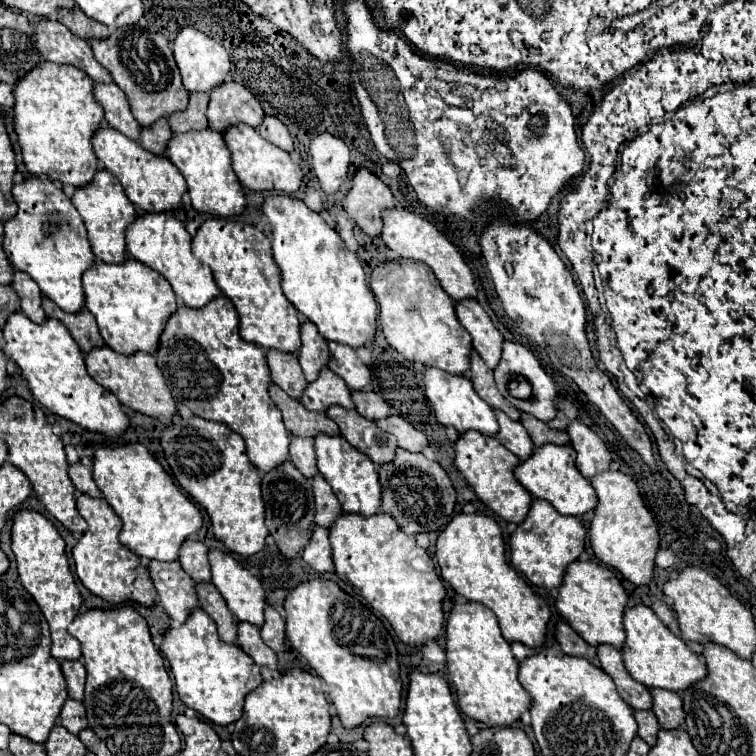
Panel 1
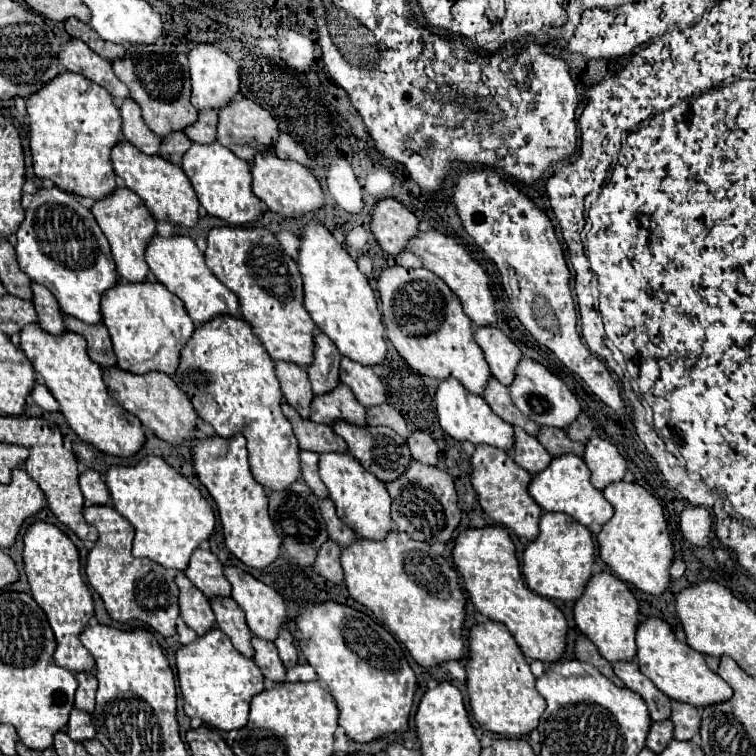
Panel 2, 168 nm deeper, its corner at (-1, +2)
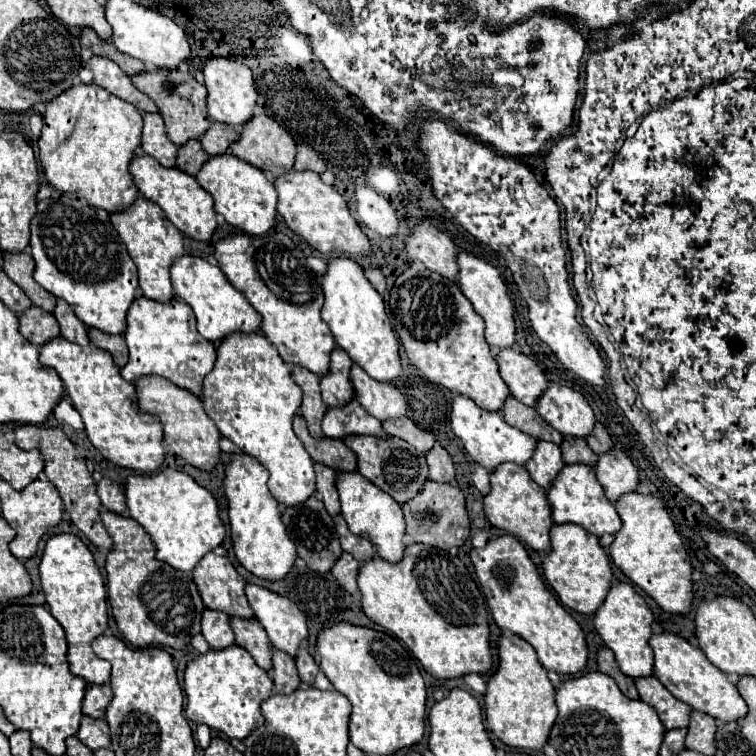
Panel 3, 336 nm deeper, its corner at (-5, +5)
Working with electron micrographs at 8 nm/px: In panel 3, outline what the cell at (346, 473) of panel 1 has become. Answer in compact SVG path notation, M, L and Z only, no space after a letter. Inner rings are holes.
M335 471L337 479L337 491L339 491L339 501L341 501L341 515L347 521L349 529L355 535L367 537L375 547L377 553L387 559L387 561L399 561L405 549L403 535L405 535L405 521L401 513L401 505L395 503L383 489L373 485L369 479L365 479L359 471Z

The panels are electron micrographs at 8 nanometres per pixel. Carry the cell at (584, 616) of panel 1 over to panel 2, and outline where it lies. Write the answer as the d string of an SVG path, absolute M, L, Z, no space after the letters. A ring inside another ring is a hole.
M599 572L587 582L585 594L575 602L575 622L579 630L599 648L599 652L611 662L627 662L635 658L637 644L635 632L639 626L639 602L635 600L629 586L615 574Z

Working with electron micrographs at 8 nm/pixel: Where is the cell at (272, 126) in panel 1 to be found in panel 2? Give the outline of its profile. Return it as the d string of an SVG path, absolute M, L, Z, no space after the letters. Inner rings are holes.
M281 134L277 144L273 146L273 154L281 160L295 160L303 166L309 166L309 154L301 144L297 144L289 134Z

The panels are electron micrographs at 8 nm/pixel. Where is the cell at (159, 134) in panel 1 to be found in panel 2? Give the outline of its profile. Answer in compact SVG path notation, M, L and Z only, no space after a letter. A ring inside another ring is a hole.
M173 132L169 134L163 142L161 142L161 148L159 148L159 156L169 160L171 164L181 164L181 158L183 154L189 150L191 146L191 140L183 134L183 132Z

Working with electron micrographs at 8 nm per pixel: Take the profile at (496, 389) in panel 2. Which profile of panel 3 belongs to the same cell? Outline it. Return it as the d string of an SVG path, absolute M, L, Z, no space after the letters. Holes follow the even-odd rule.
M509 395L503 403L501 413L505 413L505 421L517 429L521 429L523 433L529 433L535 439L545 439L545 441L553 441L553 443L561 443L563 435L559 431L555 431L549 423L545 423L539 413L533 407L525 407L521 401L517 401L513 395Z

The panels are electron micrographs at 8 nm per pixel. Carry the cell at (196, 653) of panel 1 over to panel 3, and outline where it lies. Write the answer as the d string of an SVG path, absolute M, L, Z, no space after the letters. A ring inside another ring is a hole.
M229 645L223 649L209 649L207 653L189 661L183 689L187 695L187 719L205 723L227 737L245 739L249 731L265 721L259 703L273 693L273 681L265 669L253 663L253 657L243 647Z

